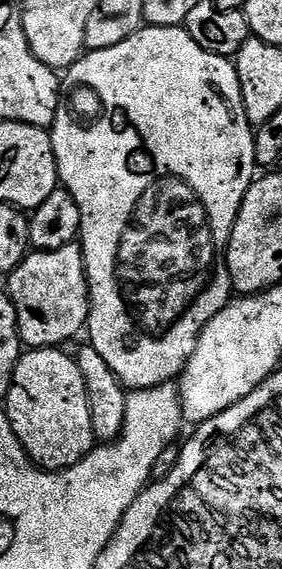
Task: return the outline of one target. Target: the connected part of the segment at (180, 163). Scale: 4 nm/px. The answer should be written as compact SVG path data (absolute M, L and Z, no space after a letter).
M142 26L140 31L127 37L127 41L111 45L111 49L86 50L76 63L68 67L59 83L57 112L51 134L60 186L69 191L71 197L75 197L75 205L79 205L79 242L89 286L88 346L93 347L103 361L107 361L111 373L115 373L126 388L154 387L174 382L185 370L191 353L195 353L195 345L203 329L230 303L234 294L225 264L225 251L229 248L229 238L243 205L243 197L259 171L253 140L255 127L245 112L236 66L226 56L199 49L184 26Z

